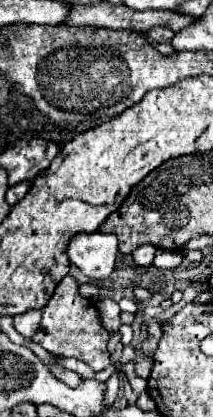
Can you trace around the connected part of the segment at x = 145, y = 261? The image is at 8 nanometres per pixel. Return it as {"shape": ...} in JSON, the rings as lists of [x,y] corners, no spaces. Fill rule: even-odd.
{"shape":[[[142,245],[142,247],[138,247],[138,249],[132,253],[134,265],[136,265],[136,267],[150,267],[150,265],[152,265],[152,259],[154,259],[154,253],[156,253],[156,249],[154,249],[152,245]]]}

